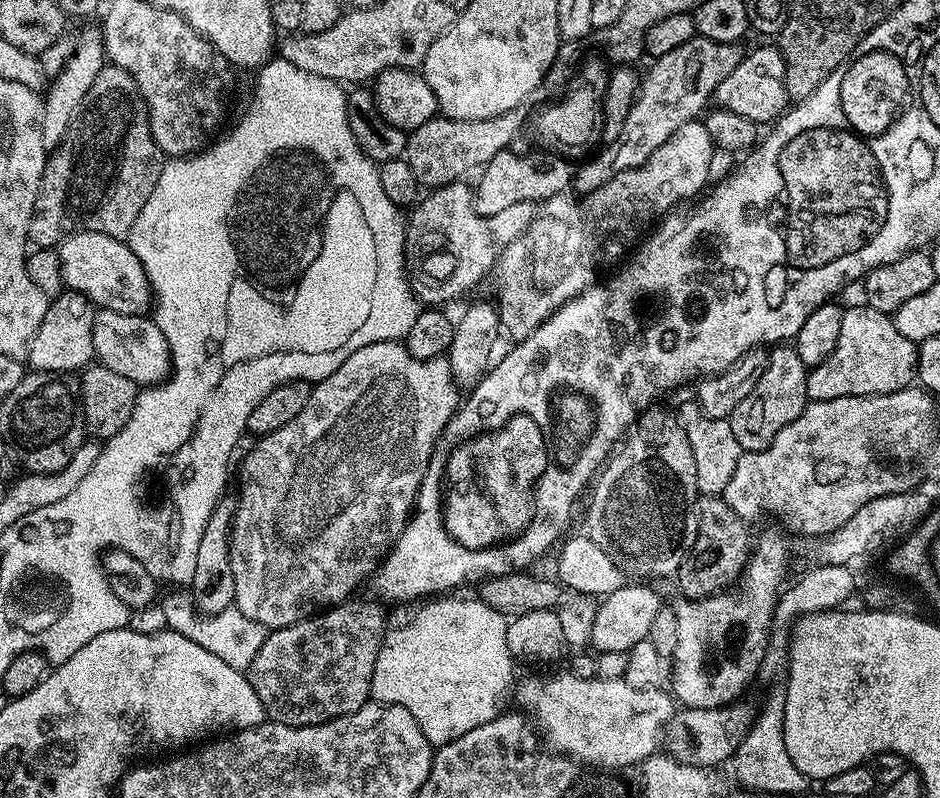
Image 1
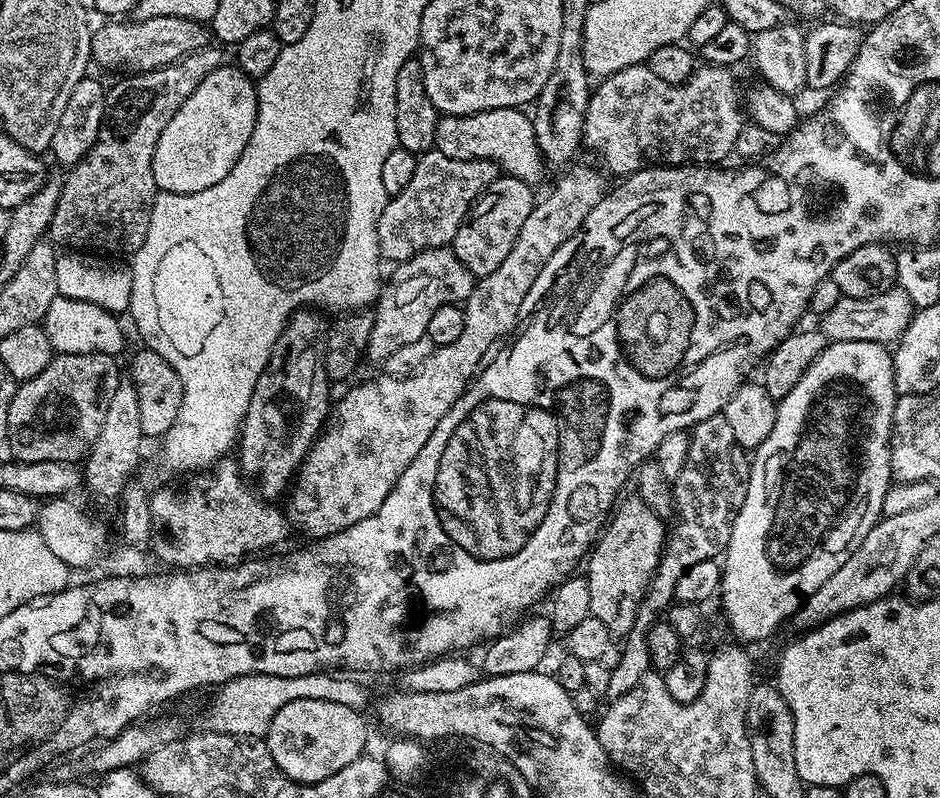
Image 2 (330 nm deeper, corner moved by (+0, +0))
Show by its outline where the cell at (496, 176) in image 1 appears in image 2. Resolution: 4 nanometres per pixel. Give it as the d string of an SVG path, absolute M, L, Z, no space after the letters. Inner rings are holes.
M500 174L472 203L468 215L458 226L458 234L452 239L450 247L453 254L472 271L473 277L494 274L494 270L498 270L498 266L506 259L506 254L510 254L510 246L514 246L518 230L522 230L526 218L530 218L532 213L534 207L532 192L533 185L513 176Z

